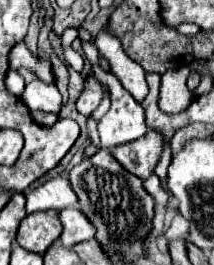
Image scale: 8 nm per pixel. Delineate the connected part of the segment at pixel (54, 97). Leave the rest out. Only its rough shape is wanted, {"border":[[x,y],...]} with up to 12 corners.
{"border":[[39,79],[21,99],[31,111],[61,113],[61,93]]}

